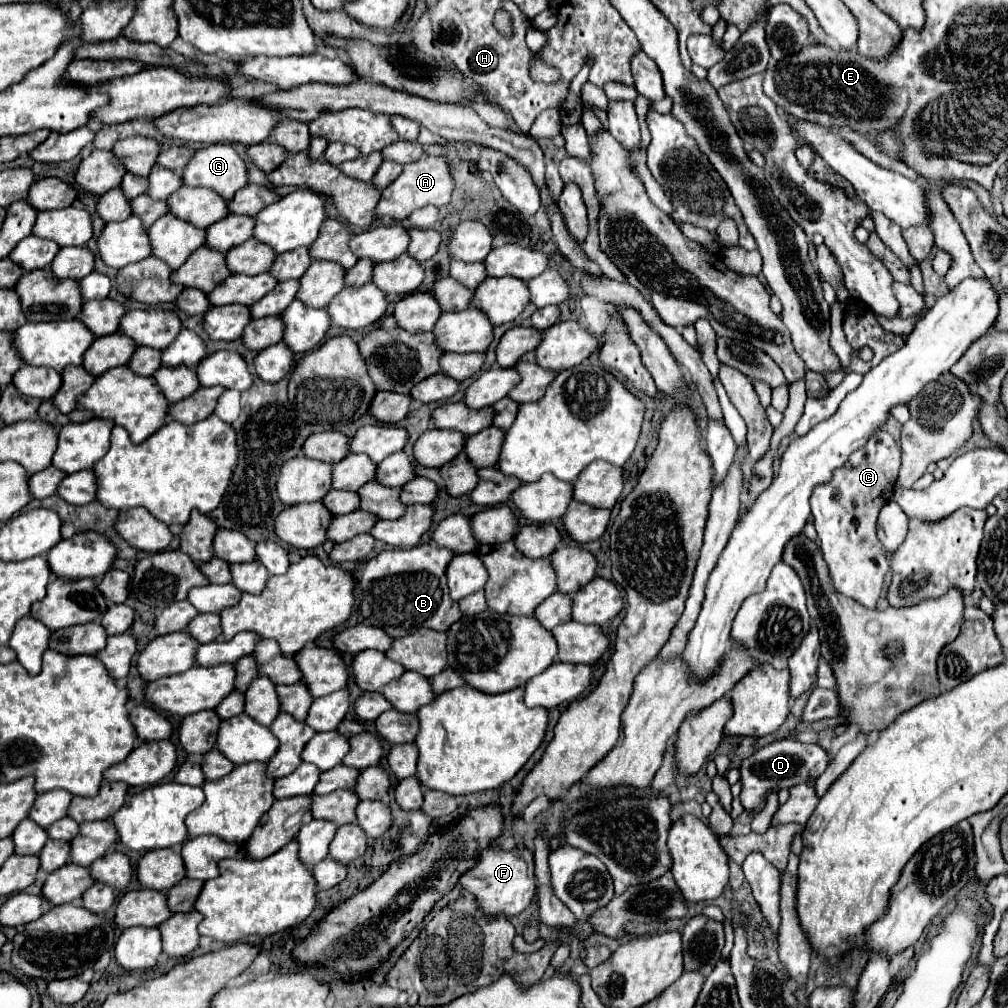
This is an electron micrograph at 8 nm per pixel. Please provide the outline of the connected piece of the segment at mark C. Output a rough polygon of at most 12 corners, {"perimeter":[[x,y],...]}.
{"perimeter":[[878,431],[810,505],[836,591],[876,609],[876,519],[900,447]]}

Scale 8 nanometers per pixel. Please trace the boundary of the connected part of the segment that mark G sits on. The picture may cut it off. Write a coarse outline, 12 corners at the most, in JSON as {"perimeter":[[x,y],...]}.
{"perimeter":[[224,143],[198,149],[186,185],[232,199],[248,185],[246,161]]}

